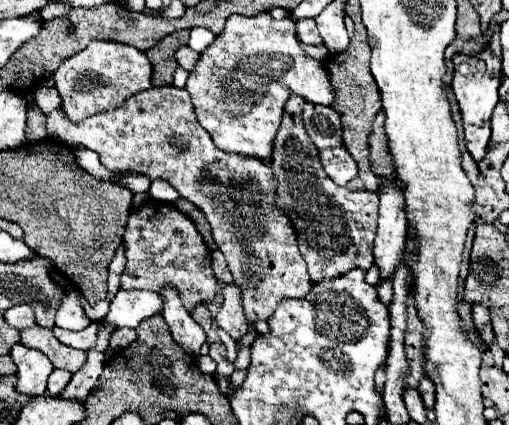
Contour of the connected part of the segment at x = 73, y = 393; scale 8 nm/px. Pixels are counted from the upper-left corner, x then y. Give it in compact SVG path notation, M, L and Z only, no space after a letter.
M99 322L99 338L97 338L97 346L87 350L87 362L85 366L73 374L71 382L67 384L67 388L59 394L59 398L65 400L75 400L75 402L85 402L89 392L93 390L99 374L103 372L105 366L105 356L103 352L109 348L109 334L113 332L113 326L107 326L105 322Z

